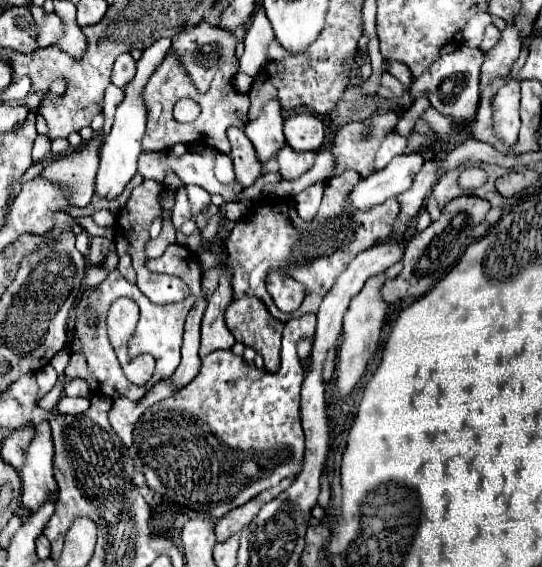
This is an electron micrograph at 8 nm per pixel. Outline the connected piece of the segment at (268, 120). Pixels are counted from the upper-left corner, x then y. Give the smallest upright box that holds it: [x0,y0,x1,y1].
[244,100,284,166]

